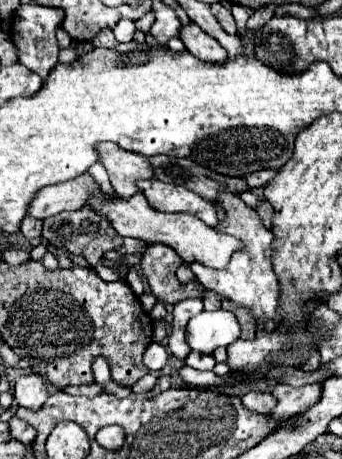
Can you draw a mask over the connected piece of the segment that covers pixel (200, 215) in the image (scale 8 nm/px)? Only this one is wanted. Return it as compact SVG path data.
M145 179L145 181L139 181L139 189L143 191L143 195L151 203L151 207L155 207L157 211L189 213L189 215L193 213L203 223L207 223L211 227L217 225L215 207L183 185L163 183L163 181L157 181L157 179Z

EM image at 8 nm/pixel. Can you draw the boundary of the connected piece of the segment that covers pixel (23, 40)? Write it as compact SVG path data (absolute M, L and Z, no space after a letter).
M39 3L21 5L21 7L13 13L13 17L11 17L9 33L11 33L11 39L13 39L15 47L19 49L19 63L23 63L23 65L29 67L31 71L35 71L41 79L47 79L49 71L57 65L59 47L57 47L55 33L57 33L57 29L59 29L63 17L65 17L63 9L45 7L45 5L39 5Z

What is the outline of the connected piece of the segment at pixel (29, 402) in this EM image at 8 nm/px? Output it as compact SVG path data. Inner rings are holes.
M29 373L29 375L21 375L17 381L15 381L15 399L21 407L27 407L27 409L41 409L45 399L49 397L47 393L47 385L43 381L41 375L37 373Z

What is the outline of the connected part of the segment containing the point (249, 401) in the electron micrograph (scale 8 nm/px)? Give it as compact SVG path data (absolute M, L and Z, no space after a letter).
M259 391L257 393L247 393L247 395L241 397L241 401L243 401L243 405L247 409L257 411L257 413L263 413L263 415L267 415L275 407L273 393L259 393Z

